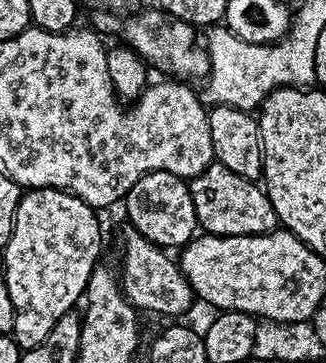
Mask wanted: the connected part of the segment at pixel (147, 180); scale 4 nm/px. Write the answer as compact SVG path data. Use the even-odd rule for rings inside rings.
M151 171L141 175L140 180L128 190L122 207L128 210L127 222L130 226L142 237L163 249L183 248L185 243L193 242L197 234L194 201L190 201L188 183L179 179L174 173Z

